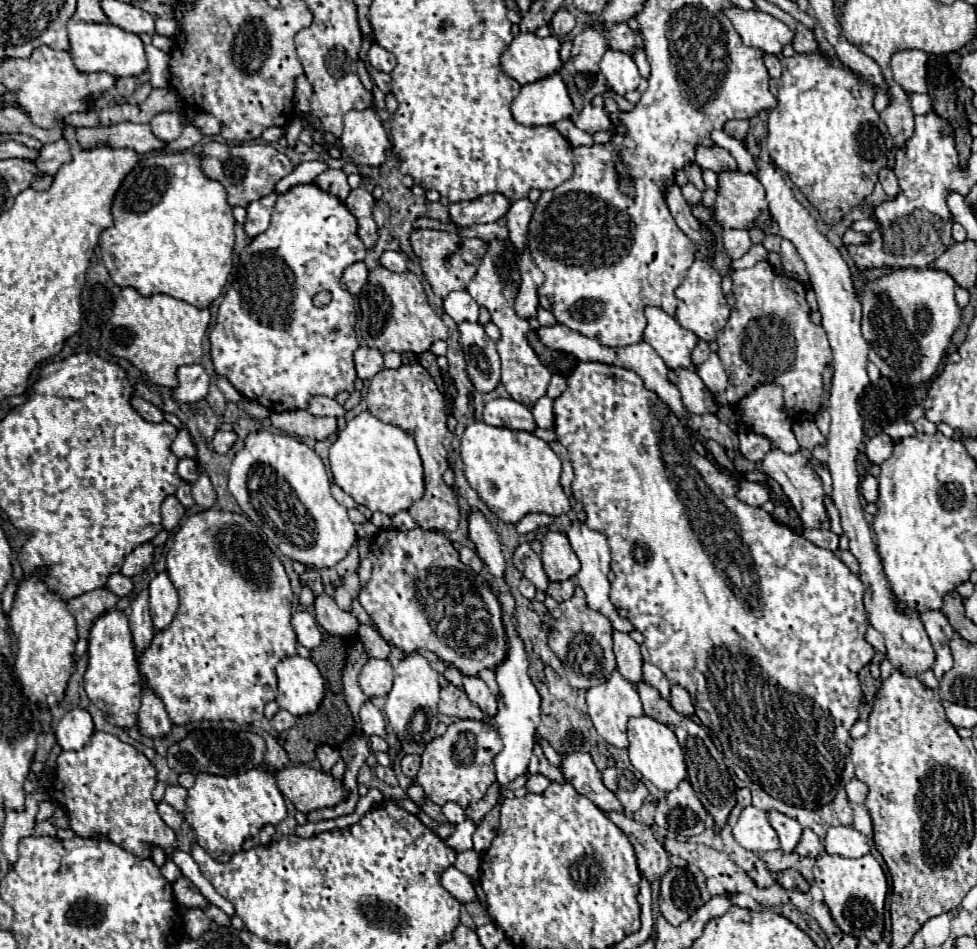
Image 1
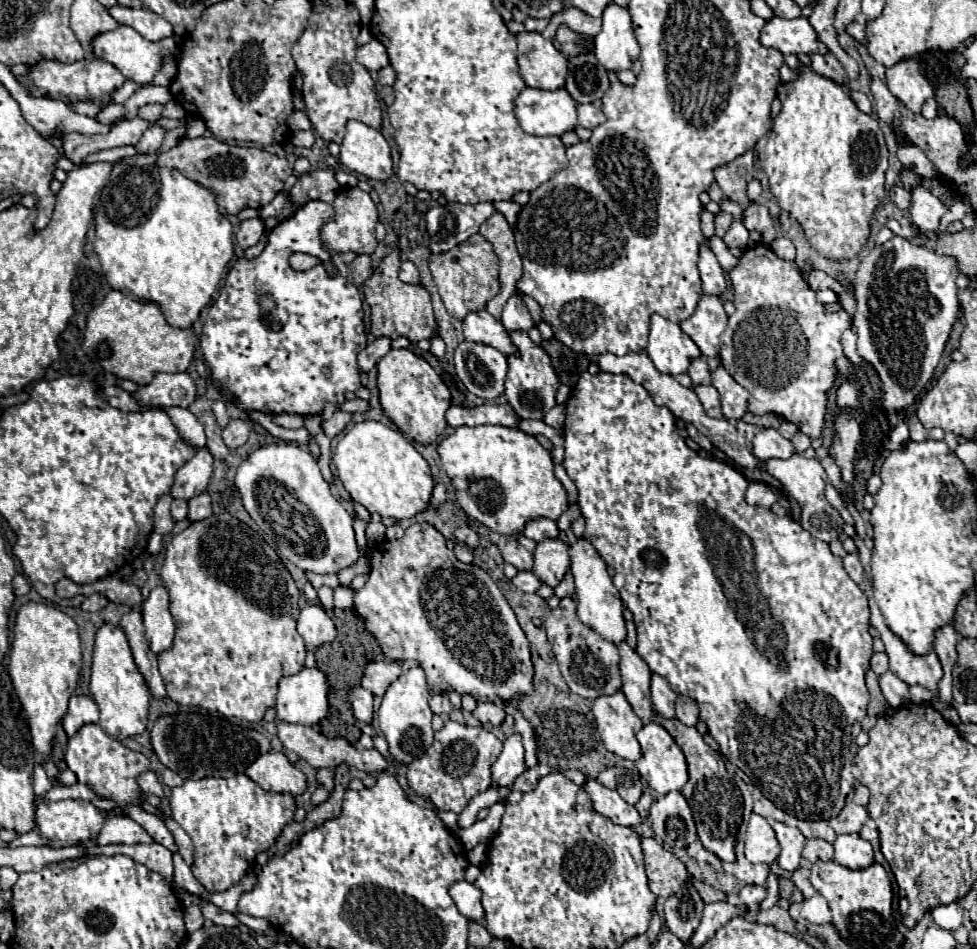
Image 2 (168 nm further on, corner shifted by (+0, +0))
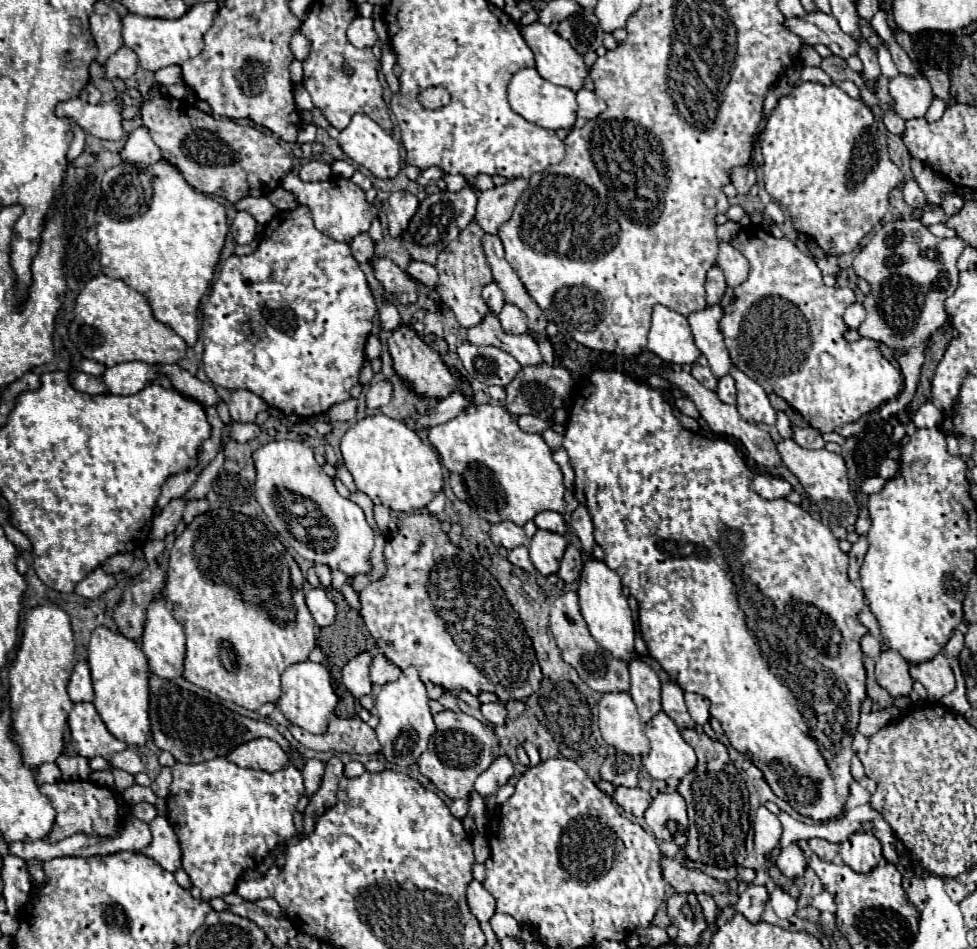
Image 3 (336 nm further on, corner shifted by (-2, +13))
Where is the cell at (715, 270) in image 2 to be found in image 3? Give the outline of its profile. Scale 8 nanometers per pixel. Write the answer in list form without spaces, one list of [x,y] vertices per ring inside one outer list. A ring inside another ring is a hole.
[[[714,266],[710,272],[708,272],[708,278],[706,278],[706,304],[708,306],[714,306],[714,304],[720,304],[722,296],[724,296],[724,290],[726,290],[726,282],[724,282],[724,274],[718,266]]]

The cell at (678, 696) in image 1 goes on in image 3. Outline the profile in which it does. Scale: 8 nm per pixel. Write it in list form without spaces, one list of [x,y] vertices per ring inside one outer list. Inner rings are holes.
[[[686,692],[684,696],[686,696],[686,706],[688,706],[692,720],[704,726],[710,720],[710,700],[706,700],[706,696],[692,694],[692,692]]]

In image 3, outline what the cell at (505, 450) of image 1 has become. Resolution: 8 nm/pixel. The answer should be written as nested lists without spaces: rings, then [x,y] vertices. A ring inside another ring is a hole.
[[[470,404],[454,420],[428,430],[430,444],[438,450],[450,472],[450,486],[458,500],[474,508],[488,522],[510,520],[524,526],[538,512],[564,512],[564,484],[552,452],[538,434],[526,434],[502,406]]]

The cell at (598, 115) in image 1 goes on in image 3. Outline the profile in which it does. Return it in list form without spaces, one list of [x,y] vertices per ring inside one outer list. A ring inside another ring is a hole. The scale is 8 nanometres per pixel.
[[[582,88],[580,92],[576,93],[576,100],[578,103],[577,116],[588,118],[588,120],[596,118],[600,112],[606,110],[606,102],[586,88]]]

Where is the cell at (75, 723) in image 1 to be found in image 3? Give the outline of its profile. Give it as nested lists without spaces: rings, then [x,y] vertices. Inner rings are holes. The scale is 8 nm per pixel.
[[[86,660],[76,662],[70,684],[68,684],[68,694],[72,702],[92,702],[94,700],[92,678],[90,678],[90,668]]]

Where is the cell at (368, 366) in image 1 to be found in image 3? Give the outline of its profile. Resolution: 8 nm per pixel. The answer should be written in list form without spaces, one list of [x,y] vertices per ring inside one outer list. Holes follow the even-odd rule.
[[[386,300],[384,306],[380,308],[380,322],[382,322],[382,328],[384,330],[394,330],[396,326],[400,326],[398,308],[390,300]]]

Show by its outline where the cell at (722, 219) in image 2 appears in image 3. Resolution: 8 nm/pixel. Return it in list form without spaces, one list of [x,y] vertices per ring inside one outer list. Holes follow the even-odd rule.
[[[728,220],[726,224],[722,224],[717,226],[716,235],[718,240],[722,240],[722,242],[732,242],[732,239],[735,238],[735,235],[738,234],[741,227],[738,223],[732,222]]]

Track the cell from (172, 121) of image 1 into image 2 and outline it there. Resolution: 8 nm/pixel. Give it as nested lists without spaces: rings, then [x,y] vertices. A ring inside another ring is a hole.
[[[154,123],[154,125],[150,125],[150,129],[142,135],[142,139],[140,139],[140,143],[136,145],[136,149],[138,149],[140,153],[156,153],[156,151],[160,149],[160,145],[162,145],[164,135],[166,135],[166,129],[160,127],[158,123]]]

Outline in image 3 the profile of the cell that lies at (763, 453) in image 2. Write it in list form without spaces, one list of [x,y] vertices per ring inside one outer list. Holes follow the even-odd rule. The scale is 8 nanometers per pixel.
[[[808,426],[808,428],[794,428],[794,440],[802,446],[802,448],[824,448],[826,442],[822,438],[822,434]]]

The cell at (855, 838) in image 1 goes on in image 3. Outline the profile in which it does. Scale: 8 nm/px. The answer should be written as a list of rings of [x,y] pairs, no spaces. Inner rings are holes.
[[[852,834],[846,842],[842,842],[840,848],[840,856],[844,860],[846,866],[850,866],[854,872],[870,872],[870,868],[876,868],[878,864],[884,864],[884,856],[882,856],[882,846],[880,840],[870,834]]]

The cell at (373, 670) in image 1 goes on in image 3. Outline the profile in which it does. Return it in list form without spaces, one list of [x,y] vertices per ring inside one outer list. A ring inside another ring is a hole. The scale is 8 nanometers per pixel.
[[[376,654],[374,660],[372,660],[372,666],[370,666],[370,680],[372,680],[372,684],[384,686],[384,684],[388,684],[388,682],[398,680],[400,672],[402,672],[402,670],[400,670],[398,666],[390,664],[390,662],[386,660],[386,656]]]

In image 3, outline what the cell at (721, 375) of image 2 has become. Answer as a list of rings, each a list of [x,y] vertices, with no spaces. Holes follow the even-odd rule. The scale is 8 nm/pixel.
[[[732,368],[730,376],[736,380],[736,390],[738,390],[736,406],[738,406],[738,412],[744,416],[744,420],[748,420],[750,424],[764,422],[772,426],[776,422],[778,412],[772,408],[764,388],[752,378],[748,378],[744,372],[740,372],[738,368]]]

